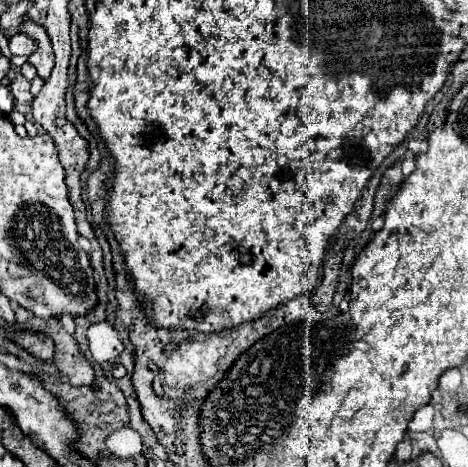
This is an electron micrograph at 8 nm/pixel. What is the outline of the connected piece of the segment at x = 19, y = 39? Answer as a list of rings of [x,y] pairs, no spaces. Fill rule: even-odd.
[[[16,34],[8,40],[8,48],[12,54],[18,54],[18,56],[28,56],[32,50],[34,50],[34,42],[32,38],[28,38],[26,34]]]

